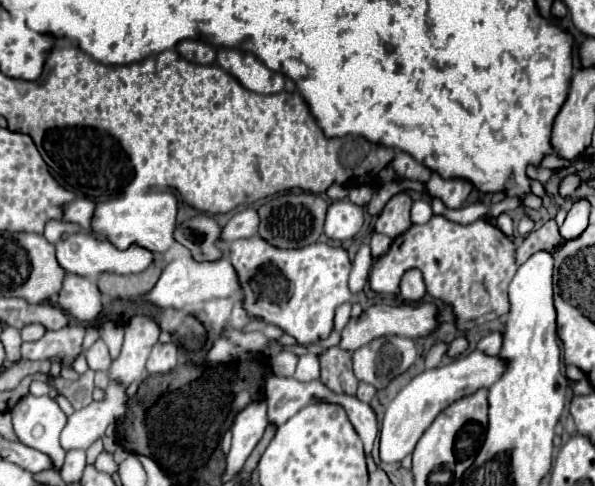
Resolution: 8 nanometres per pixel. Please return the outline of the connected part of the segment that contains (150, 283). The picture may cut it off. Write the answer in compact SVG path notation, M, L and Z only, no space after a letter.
M154 255L152 265L142 271L142 273L134 273L134 275L116 275L116 273L102 273L96 281L98 289L102 295L110 295L110 297L132 297L132 295L142 295L146 291L150 291L154 287L154 283L158 281L158 275L162 273L164 267L164 259L162 255Z

